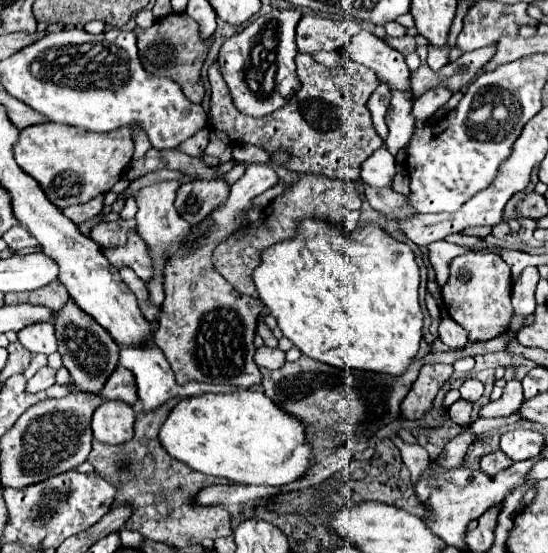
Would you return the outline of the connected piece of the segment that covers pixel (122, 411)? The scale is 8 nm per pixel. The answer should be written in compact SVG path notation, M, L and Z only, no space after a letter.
M104 401L92 417L94 437L108 445L120 445L134 437L136 413L124 401Z

